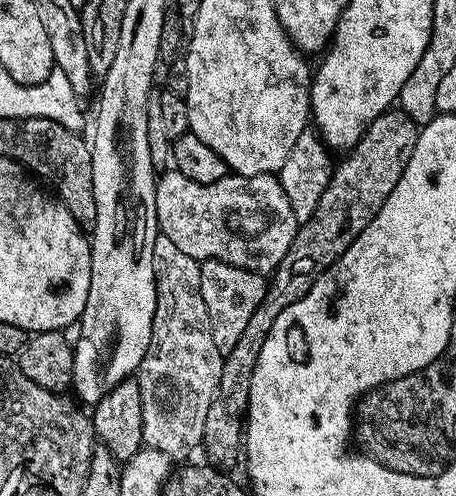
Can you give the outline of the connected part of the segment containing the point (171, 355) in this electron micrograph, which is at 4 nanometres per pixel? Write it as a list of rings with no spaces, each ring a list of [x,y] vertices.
[[[157,233],[154,240],[154,272],[156,273],[156,311],[152,321],[152,335],[146,356],[138,371],[140,395],[142,396],[142,436],[144,446],[157,450],[167,458],[179,460],[183,454],[199,447],[204,441],[206,412],[216,395],[222,376],[224,355],[214,348],[214,336],[210,328],[210,316],[206,312],[206,300],[202,300],[200,287],[200,262],[186,256],[177,248],[174,240]]]

